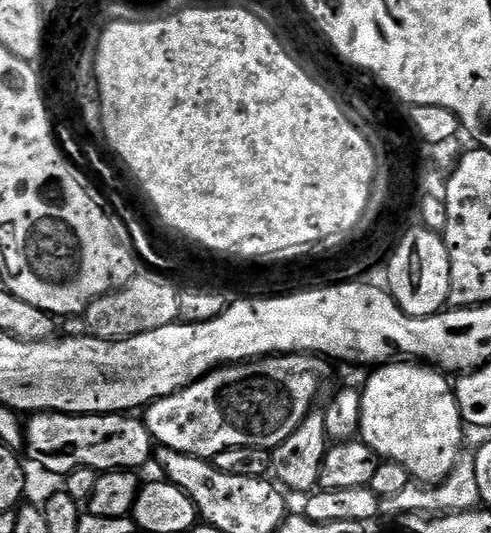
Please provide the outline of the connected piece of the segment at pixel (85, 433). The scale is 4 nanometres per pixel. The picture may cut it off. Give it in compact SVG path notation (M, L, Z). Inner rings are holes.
M42 411L26 423L26 451L52 475L63 477L74 469L89 467L98 473L140 469L154 455L154 440L143 418L119 415L63 415Z

